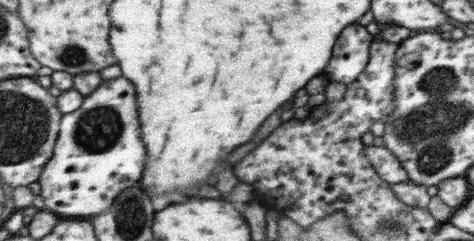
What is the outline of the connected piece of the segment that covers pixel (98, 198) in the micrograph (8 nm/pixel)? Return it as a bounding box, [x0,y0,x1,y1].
[40,77,147,219]

